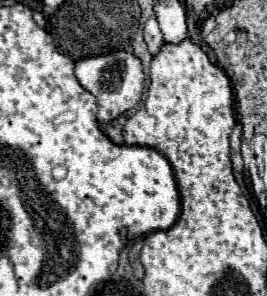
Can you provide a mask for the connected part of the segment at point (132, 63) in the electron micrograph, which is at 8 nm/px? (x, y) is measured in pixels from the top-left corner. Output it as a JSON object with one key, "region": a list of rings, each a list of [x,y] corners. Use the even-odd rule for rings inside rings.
{"region":[[[127,51],[79,59],[75,63],[75,75],[77,75],[81,87],[85,87],[97,99],[97,103],[99,103],[99,113],[97,113],[99,123],[109,123],[111,119],[117,119],[121,113],[133,109],[143,95],[145,75],[143,75],[143,69],[141,69],[141,61],[133,53],[127,53]]]}

